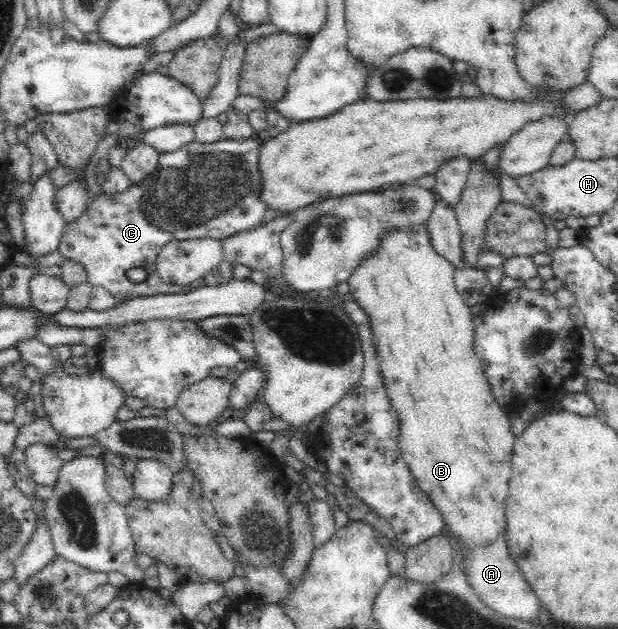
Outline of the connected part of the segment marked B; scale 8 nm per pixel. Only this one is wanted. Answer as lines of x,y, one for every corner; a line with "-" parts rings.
426,223
421,225
412,225
407,229
394,229
382,238
382,244
378,248
376,254
372,254
370,258
364,259
364,262
352,272
352,278
348,280
349,293
348,297
353,299
360,307
368,313
370,318
373,341
376,345
377,359
380,371
382,372
383,382
386,388
387,397
390,405
396,411
398,420
400,421
400,434
398,436
398,446
401,455
410,472
416,479
416,484
420,490
430,497
432,504
443,517
443,532
448,536
450,547
458,545
462,553
462,568
469,563
467,552
485,547
489,542
496,540
498,536
504,536
506,530
506,516
504,516
504,508
506,508
506,496
508,496
508,480
510,480
510,458
512,458
512,446
514,446
514,434
510,432
510,421
508,414
504,411
501,404
493,395
490,384
481,367
480,359
474,352
475,330
473,316
468,307
461,298
458,289
456,289
454,281
455,267
439,256
431,246
430,236

